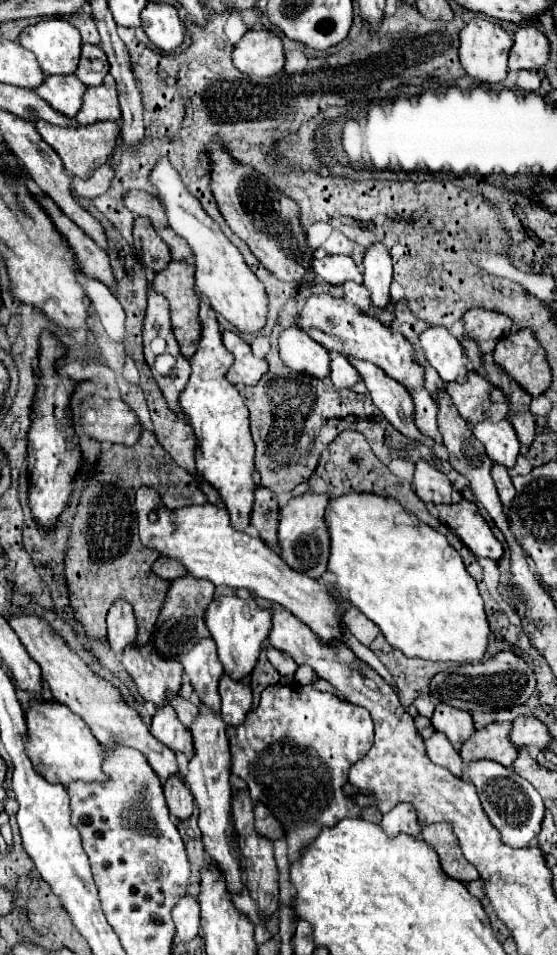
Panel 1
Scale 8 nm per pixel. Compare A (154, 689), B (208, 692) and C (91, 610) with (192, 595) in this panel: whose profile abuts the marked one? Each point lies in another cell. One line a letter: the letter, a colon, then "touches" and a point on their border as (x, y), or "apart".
A: touches (157, 654)
B: touches (193, 645)
C: touches (164, 600)

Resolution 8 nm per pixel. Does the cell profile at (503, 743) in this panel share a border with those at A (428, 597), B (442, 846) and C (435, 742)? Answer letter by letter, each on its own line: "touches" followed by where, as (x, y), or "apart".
A: apart
B: apart
C: touches (461, 757)

